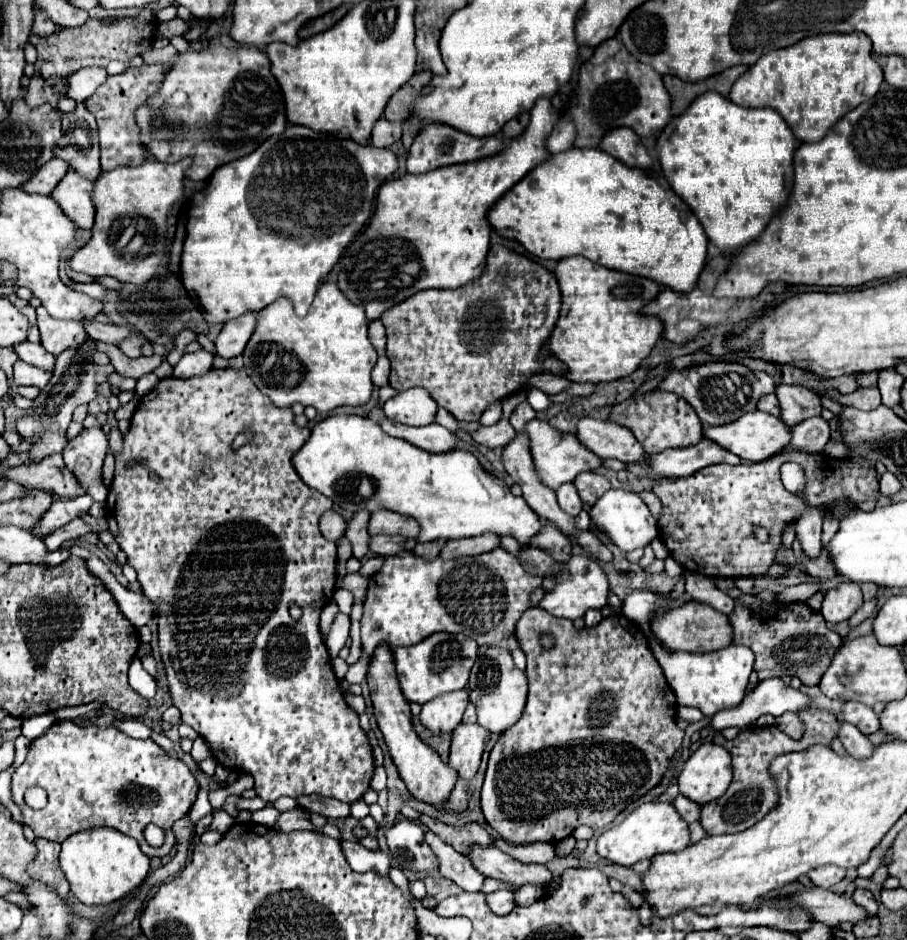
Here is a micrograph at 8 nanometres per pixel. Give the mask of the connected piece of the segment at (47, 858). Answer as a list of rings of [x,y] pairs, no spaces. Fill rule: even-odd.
[[[34,839],[34,845],[38,849],[36,857],[28,863],[26,875],[30,879],[36,879],[56,891],[60,897],[70,895],[70,887],[66,883],[66,877],[62,875],[62,869],[58,865],[58,853],[60,853],[60,843],[48,841],[48,839]]]

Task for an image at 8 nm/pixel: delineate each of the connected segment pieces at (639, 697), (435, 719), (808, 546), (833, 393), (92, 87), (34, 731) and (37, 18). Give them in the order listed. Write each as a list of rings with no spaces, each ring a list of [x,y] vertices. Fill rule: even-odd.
[[[530,607],[518,621],[516,625],[516,639],[522,647],[522,651],[526,653],[528,659],[528,667],[526,667],[526,675],[528,675],[528,701],[526,701],[526,709],[522,713],[522,717],[518,719],[518,723],[514,723],[510,729],[506,729],[500,739],[496,741],[492,753],[490,753],[490,761],[488,761],[488,771],[484,777],[484,787],[482,787],[482,811],[486,821],[498,831],[498,835],[510,843],[516,845],[528,845],[528,843],[536,843],[536,841],[546,841],[546,843],[558,843],[562,839],[566,839],[568,835],[572,835],[572,831],[580,825],[586,825],[590,829],[602,829],[608,823],[612,823],[612,819],[632,801],[636,801],[638,797],[642,797],[644,793],[648,793],[654,785],[660,783],[670,759],[674,757],[676,749],[682,745],[684,739],[684,731],[678,729],[676,725],[676,697],[670,691],[662,669],[658,665],[658,661],[654,659],[650,647],[648,647],[648,639],[642,633],[642,629],[636,623],[630,623],[630,619],[626,619],[624,615],[612,615],[602,619],[596,627],[584,627],[580,631],[574,629],[570,619],[558,619],[554,615],[550,615],[548,611],[544,611],[542,607]],[[548,635],[554,639],[554,647],[546,649],[540,639]]]
[[[452,691],[442,697],[436,697],[422,705],[420,721],[426,729],[432,733],[452,733],[464,715],[464,709],[468,705],[468,691]]]
[[[806,507],[806,511],[796,521],[796,535],[802,543],[802,551],[808,557],[818,557],[818,547],[822,545],[820,533],[822,533],[822,517],[824,513],[820,507]]]
[[[858,387],[858,391],[848,393],[848,395],[840,395],[835,389],[828,389],[822,396],[832,397],[838,403],[850,403],[850,405],[862,409],[862,411],[872,411],[880,405],[880,391],[876,387],[870,387],[870,389]]]
[[[86,67],[82,71],[76,71],[74,75],[70,75],[68,79],[68,85],[70,85],[70,91],[68,91],[68,97],[76,99],[76,101],[84,101],[86,97],[90,97],[100,85],[104,85],[108,79],[108,73],[106,69],[102,67]]]
[[[44,713],[44,715],[36,715],[36,717],[30,717],[30,719],[24,719],[24,723],[22,723],[22,735],[26,739],[34,741],[42,733],[46,733],[54,721],[56,721],[54,713]]]
[[[36,9],[34,11],[34,23],[32,23],[32,35],[38,35],[38,37],[50,37],[52,33],[60,33],[62,27],[52,23],[50,17],[46,15],[46,11],[42,9]]]

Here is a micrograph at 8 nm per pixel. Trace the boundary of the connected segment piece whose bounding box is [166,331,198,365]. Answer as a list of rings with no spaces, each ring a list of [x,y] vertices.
[[[180,331],[178,335],[176,335],[176,341],[174,341],[174,349],[168,353],[168,363],[170,365],[176,365],[178,363],[178,359],[186,353],[186,345],[188,343],[192,343],[192,341],[196,341],[196,337],[198,337],[198,333],[194,333],[194,331]]]

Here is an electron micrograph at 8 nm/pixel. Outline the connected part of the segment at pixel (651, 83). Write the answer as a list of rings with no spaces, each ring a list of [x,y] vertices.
[[[616,37],[606,39],[596,47],[592,59],[580,65],[578,101],[570,109],[578,129],[574,147],[598,147],[602,135],[616,125],[630,127],[640,137],[658,135],[672,119],[670,107],[672,99],[662,83],[662,77],[652,67],[634,61]]]

